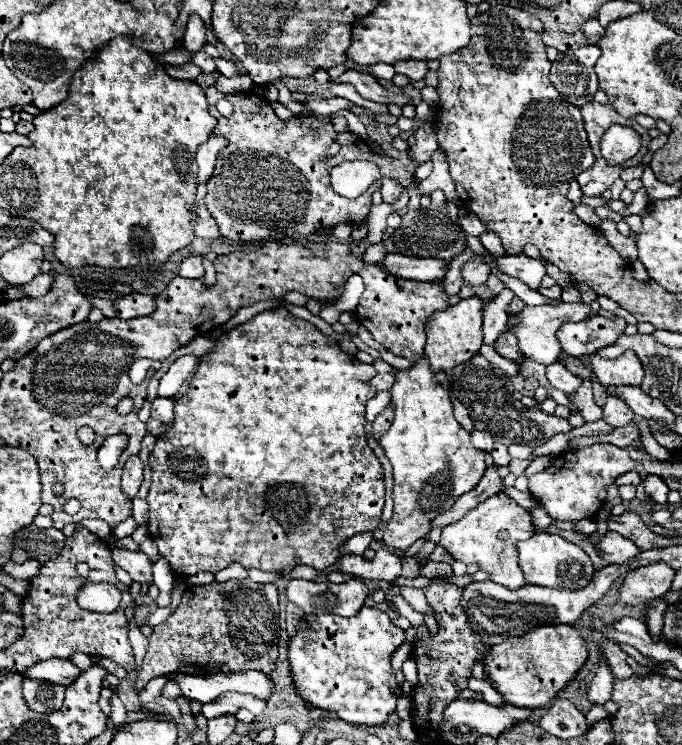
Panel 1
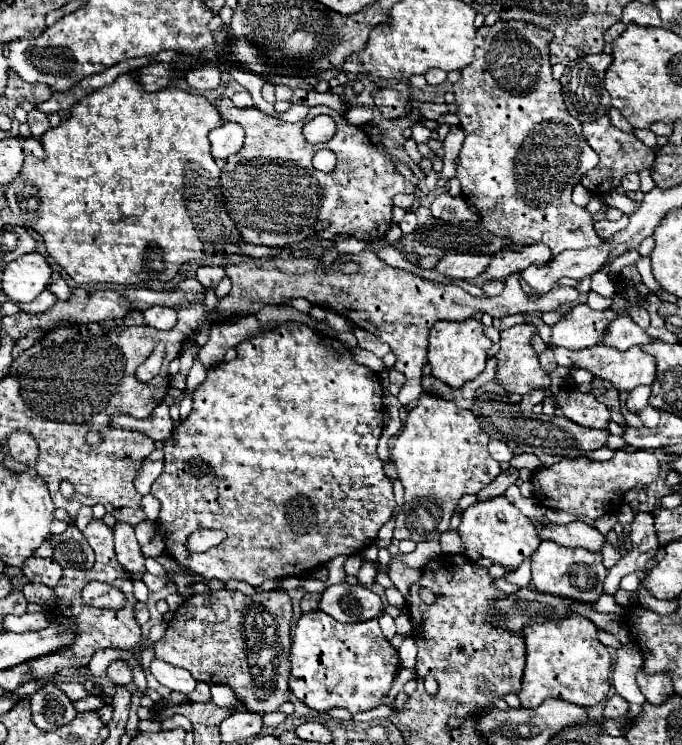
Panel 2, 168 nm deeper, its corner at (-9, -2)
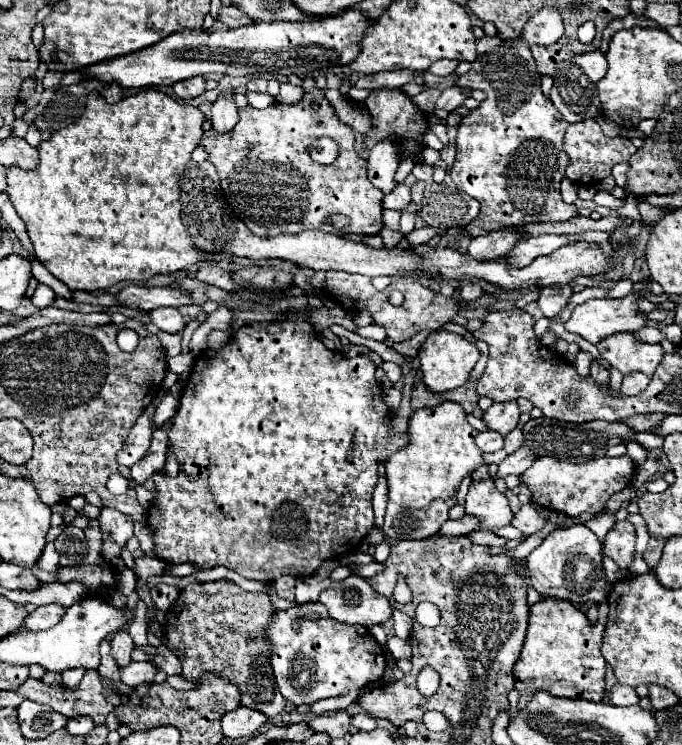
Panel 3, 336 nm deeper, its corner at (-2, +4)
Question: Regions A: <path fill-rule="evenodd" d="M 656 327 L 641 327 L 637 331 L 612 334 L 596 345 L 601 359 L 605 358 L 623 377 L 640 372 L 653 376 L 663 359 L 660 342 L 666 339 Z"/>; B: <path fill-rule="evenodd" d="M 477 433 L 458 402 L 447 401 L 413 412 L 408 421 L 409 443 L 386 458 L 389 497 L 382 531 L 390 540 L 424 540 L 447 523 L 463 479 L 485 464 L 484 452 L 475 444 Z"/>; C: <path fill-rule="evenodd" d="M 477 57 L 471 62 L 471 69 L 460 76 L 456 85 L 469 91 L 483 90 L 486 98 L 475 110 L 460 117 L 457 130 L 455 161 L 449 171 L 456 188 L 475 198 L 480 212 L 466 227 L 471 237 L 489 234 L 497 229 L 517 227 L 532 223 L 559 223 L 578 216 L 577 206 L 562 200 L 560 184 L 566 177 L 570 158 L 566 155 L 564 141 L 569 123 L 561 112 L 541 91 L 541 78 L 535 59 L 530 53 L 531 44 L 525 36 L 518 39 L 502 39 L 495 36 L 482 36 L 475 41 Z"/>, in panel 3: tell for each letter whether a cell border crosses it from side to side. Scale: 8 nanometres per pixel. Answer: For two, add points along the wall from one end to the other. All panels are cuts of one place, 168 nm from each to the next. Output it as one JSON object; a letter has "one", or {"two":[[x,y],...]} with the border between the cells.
{"A":{"two":[[629,333],[632,333],[640,340],[658,344]]},"B":"one","C":"one"}

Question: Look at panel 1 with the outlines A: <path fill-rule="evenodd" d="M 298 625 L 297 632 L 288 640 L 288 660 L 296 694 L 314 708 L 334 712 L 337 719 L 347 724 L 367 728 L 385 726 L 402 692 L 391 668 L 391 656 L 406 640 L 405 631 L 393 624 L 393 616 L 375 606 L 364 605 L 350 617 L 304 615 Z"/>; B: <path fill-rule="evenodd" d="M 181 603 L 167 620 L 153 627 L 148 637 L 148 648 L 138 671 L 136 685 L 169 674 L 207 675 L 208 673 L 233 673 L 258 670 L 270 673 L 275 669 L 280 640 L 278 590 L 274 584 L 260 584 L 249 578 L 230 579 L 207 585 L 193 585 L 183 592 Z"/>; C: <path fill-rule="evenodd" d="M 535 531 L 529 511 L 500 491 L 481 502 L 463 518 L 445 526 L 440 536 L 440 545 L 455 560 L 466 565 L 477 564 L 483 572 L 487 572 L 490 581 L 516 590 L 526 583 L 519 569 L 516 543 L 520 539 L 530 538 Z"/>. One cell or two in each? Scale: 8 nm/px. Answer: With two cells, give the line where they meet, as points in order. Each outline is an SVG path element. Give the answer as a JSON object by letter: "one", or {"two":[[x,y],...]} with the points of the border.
{"A":"one","B":"one","C":"one"}

